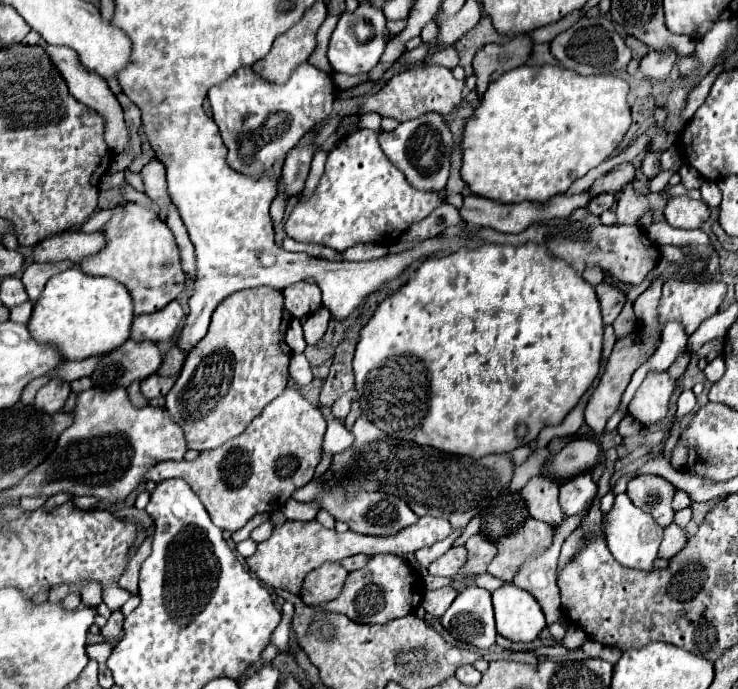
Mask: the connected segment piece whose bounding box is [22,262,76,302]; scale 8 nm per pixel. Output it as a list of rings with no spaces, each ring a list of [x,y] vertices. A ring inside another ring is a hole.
[[[32,262],[24,270],[24,276],[22,276],[22,282],[24,282],[26,292],[30,296],[30,302],[36,302],[36,298],[44,290],[44,284],[48,282],[50,276],[54,276],[56,272],[68,270],[72,266],[76,266],[76,264],[74,262],[58,262],[58,264],[38,264],[38,262]]]

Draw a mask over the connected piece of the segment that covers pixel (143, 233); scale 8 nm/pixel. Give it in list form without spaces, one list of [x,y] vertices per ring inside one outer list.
[[[120,202],[112,210],[112,218],[100,230],[106,246],[96,258],[80,262],[88,276],[108,276],[126,286],[134,302],[134,314],[150,314],[162,310],[184,288],[184,272],[180,266],[180,248],[172,230],[158,220],[156,212],[134,202]]]

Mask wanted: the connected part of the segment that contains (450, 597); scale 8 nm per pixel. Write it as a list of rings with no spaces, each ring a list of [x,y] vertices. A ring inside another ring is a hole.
[[[446,586],[446,588],[440,588],[440,590],[432,590],[432,592],[426,592],[424,594],[424,600],[422,600],[422,606],[428,614],[432,616],[442,616],[448,606],[454,602],[456,598],[456,590],[452,586]]]

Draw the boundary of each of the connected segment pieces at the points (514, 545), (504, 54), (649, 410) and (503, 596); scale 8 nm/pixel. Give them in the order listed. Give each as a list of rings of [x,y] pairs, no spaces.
[[[526,514],[524,522],[520,522],[520,526],[512,534],[496,538],[498,554],[490,562],[488,572],[502,582],[512,582],[516,570],[520,570],[520,566],[528,562],[528,558],[534,558],[552,544],[552,536],[552,526],[548,526],[546,522],[536,522],[530,514]]]
[[[520,34],[520,36],[514,36],[504,46],[496,46],[496,44],[482,46],[474,56],[474,72],[478,76],[476,80],[478,96],[482,96],[488,84],[498,80],[504,72],[526,64],[532,52],[532,44],[534,42],[528,34]]]
[[[650,372],[636,390],[628,412],[646,426],[660,422],[668,412],[668,400],[674,388],[676,382],[668,376],[668,372]]]
[[[504,584],[492,592],[498,634],[514,642],[532,642],[538,638],[544,622],[540,604],[526,590]]]

